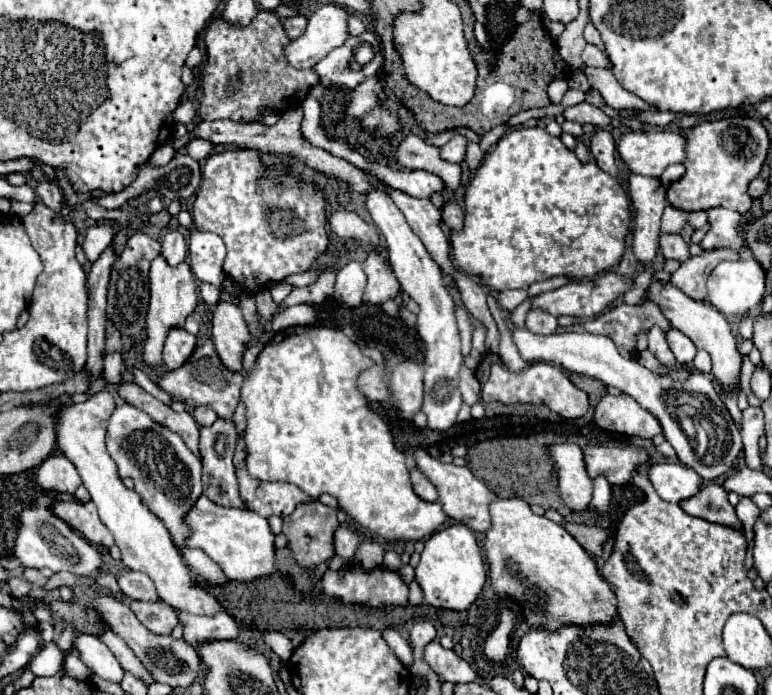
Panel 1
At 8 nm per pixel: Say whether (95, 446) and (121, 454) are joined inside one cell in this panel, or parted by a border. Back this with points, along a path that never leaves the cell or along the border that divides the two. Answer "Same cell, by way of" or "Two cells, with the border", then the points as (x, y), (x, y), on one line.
Two cells, with the border (118, 402), (106, 424), (105, 445), (111, 459), (113, 459), (117, 466), (119, 477), (123, 480)

